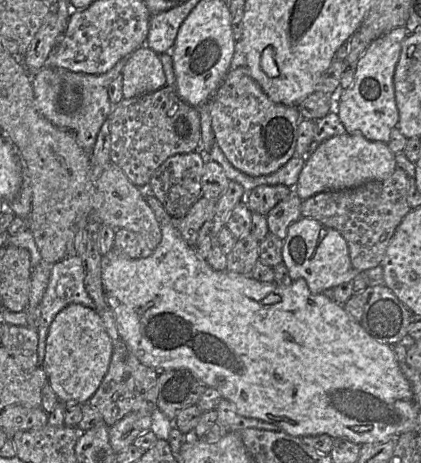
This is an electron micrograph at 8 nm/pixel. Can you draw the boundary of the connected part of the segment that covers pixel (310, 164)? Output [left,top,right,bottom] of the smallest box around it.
[294,133,396,201]

